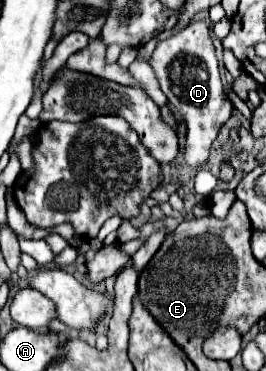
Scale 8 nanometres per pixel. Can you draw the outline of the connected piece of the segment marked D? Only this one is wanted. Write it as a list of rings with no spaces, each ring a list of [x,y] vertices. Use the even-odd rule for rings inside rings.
[[[190,21],[190,25],[160,41],[152,53],[152,67],[160,81],[160,89],[168,97],[170,109],[180,115],[186,123],[186,149],[184,161],[198,171],[208,161],[210,145],[216,139],[220,125],[230,117],[232,103],[226,99],[222,91],[222,81],[218,73],[218,59],[210,37],[210,27],[204,21]]]

